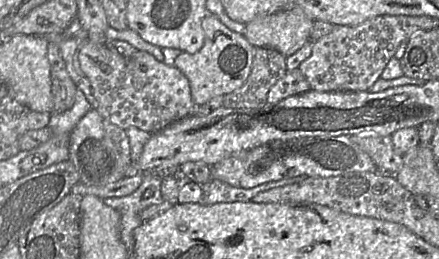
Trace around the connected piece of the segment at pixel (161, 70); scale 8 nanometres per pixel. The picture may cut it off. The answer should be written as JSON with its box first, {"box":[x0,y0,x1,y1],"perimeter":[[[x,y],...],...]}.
{"box":[41,33,196,134],"perimeter":[[[64,33],[41,35],[57,44],[71,79],[92,109],[110,123],[126,130],[134,126],[150,134],[196,113],[187,77],[176,67],[137,50],[131,57],[112,52],[105,43],[66,36]]]}

